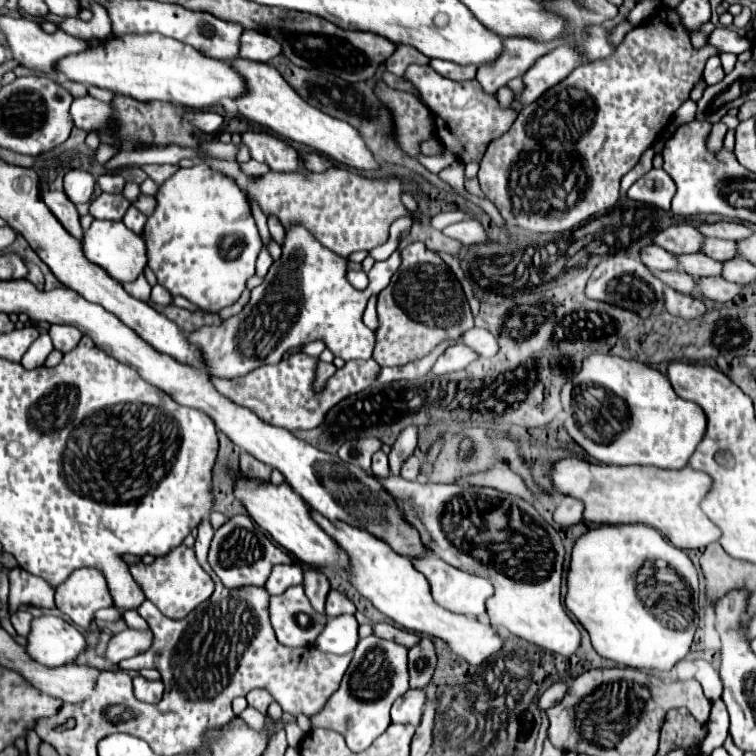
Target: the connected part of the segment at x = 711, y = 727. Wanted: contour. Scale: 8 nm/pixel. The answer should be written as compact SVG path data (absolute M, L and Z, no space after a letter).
M722 699L714 701L712 705L712 713L708 719L708 733L702 743L702 753L710 755L714 749L722 747L726 733L728 733L728 711Z

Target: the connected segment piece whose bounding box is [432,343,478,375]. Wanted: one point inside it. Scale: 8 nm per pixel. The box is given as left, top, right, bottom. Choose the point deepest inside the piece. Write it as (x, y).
(456, 358)

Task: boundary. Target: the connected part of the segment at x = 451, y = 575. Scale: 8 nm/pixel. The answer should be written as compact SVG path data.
M428 555L428 557L414 557L410 559L412 565L428 579L430 583L430 593L434 597L434 601L452 611L452 613L460 613L460 615L484 615L486 613L486 599L494 593L494 587L492 583L488 583L484 577L476 577L476 575L468 575L464 571L458 571L454 569L452 565L448 565L446 561L442 561L440 557L434 557L434 555Z

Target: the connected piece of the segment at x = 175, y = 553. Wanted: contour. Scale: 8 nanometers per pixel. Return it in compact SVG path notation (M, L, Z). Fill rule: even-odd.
M178 545L176 549L168 551L166 555L156 557L154 563L150 563L150 565L134 563L134 565L128 565L128 569L132 571L132 577L138 583L138 587L142 589L144 597L148 601L152 601L170 619L186 617L200 603L204 603L214 591L210 575L198 565L194 549L190 549L186 545Z

